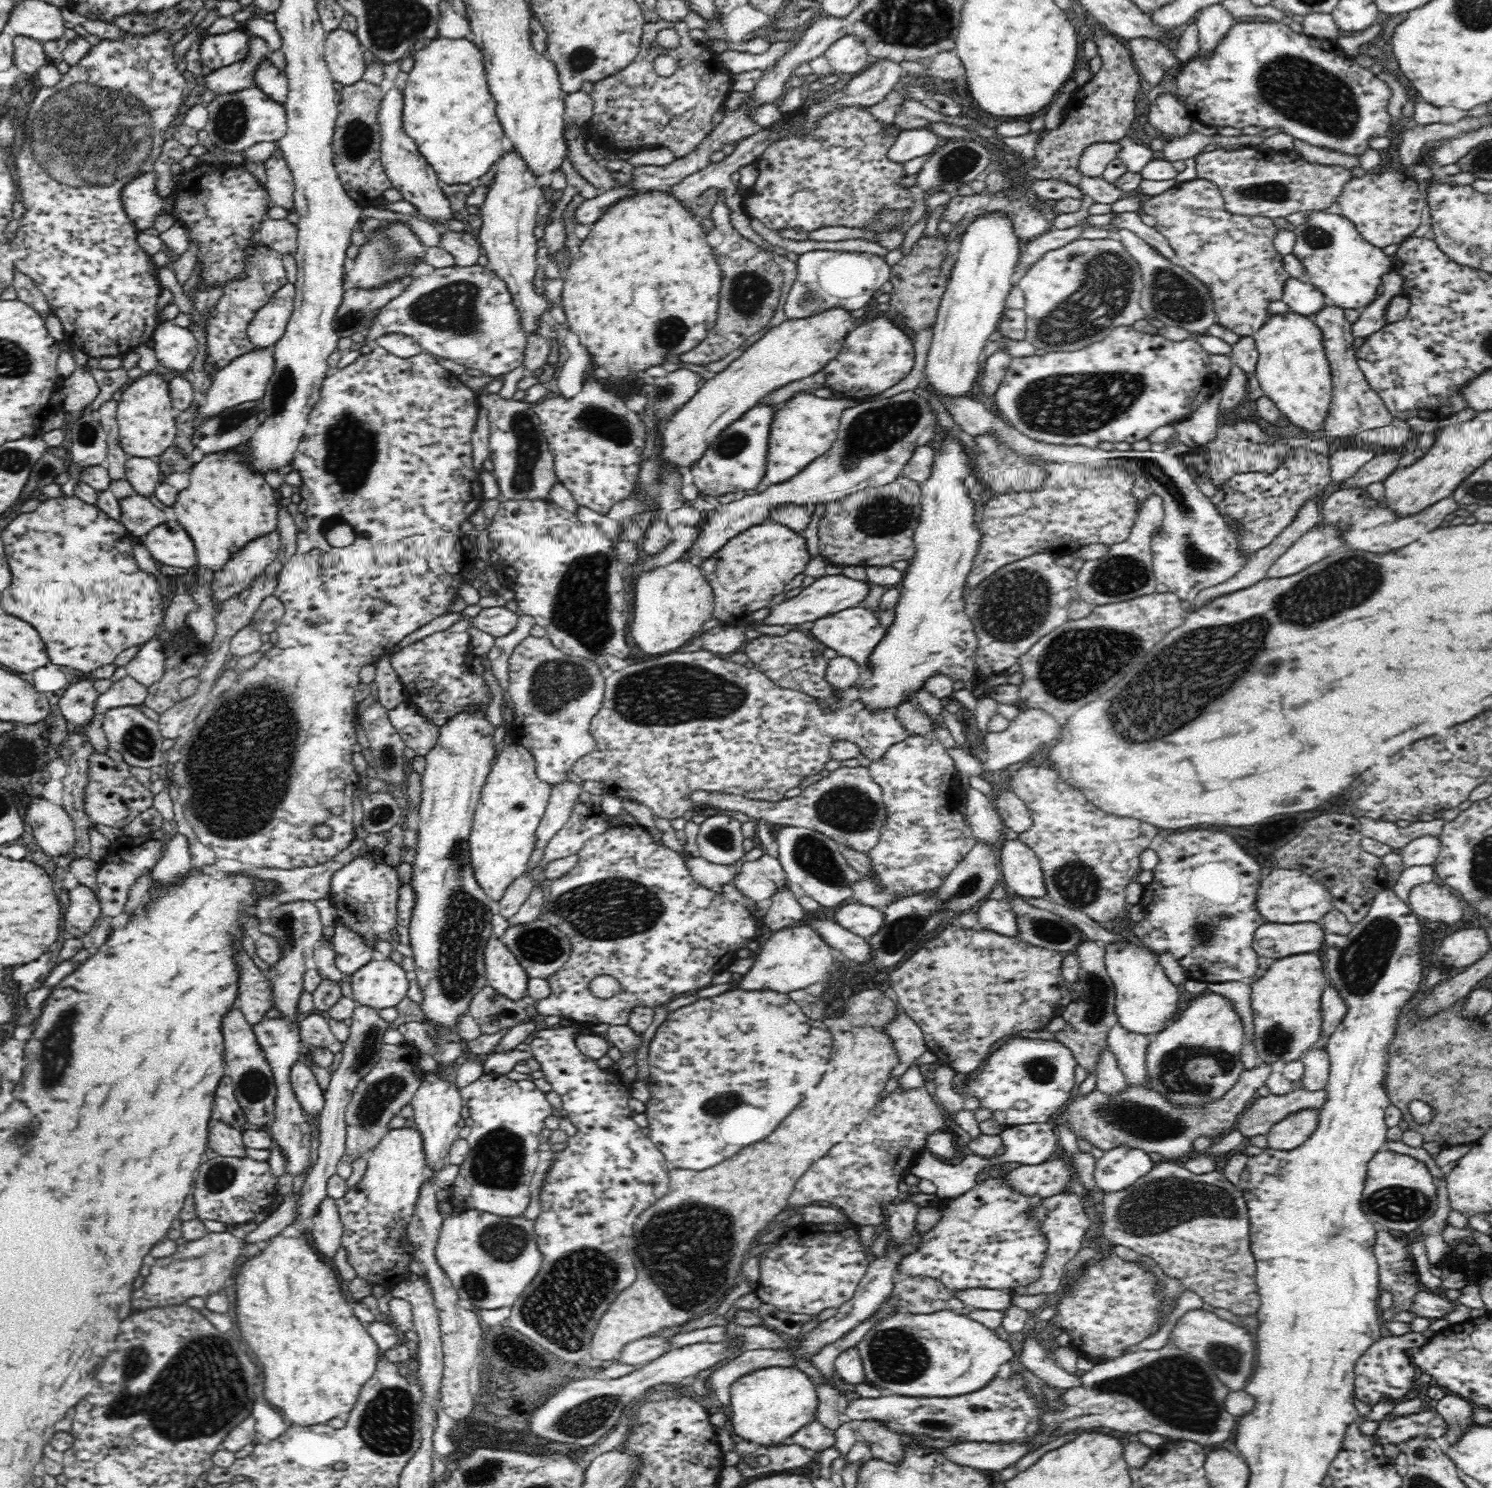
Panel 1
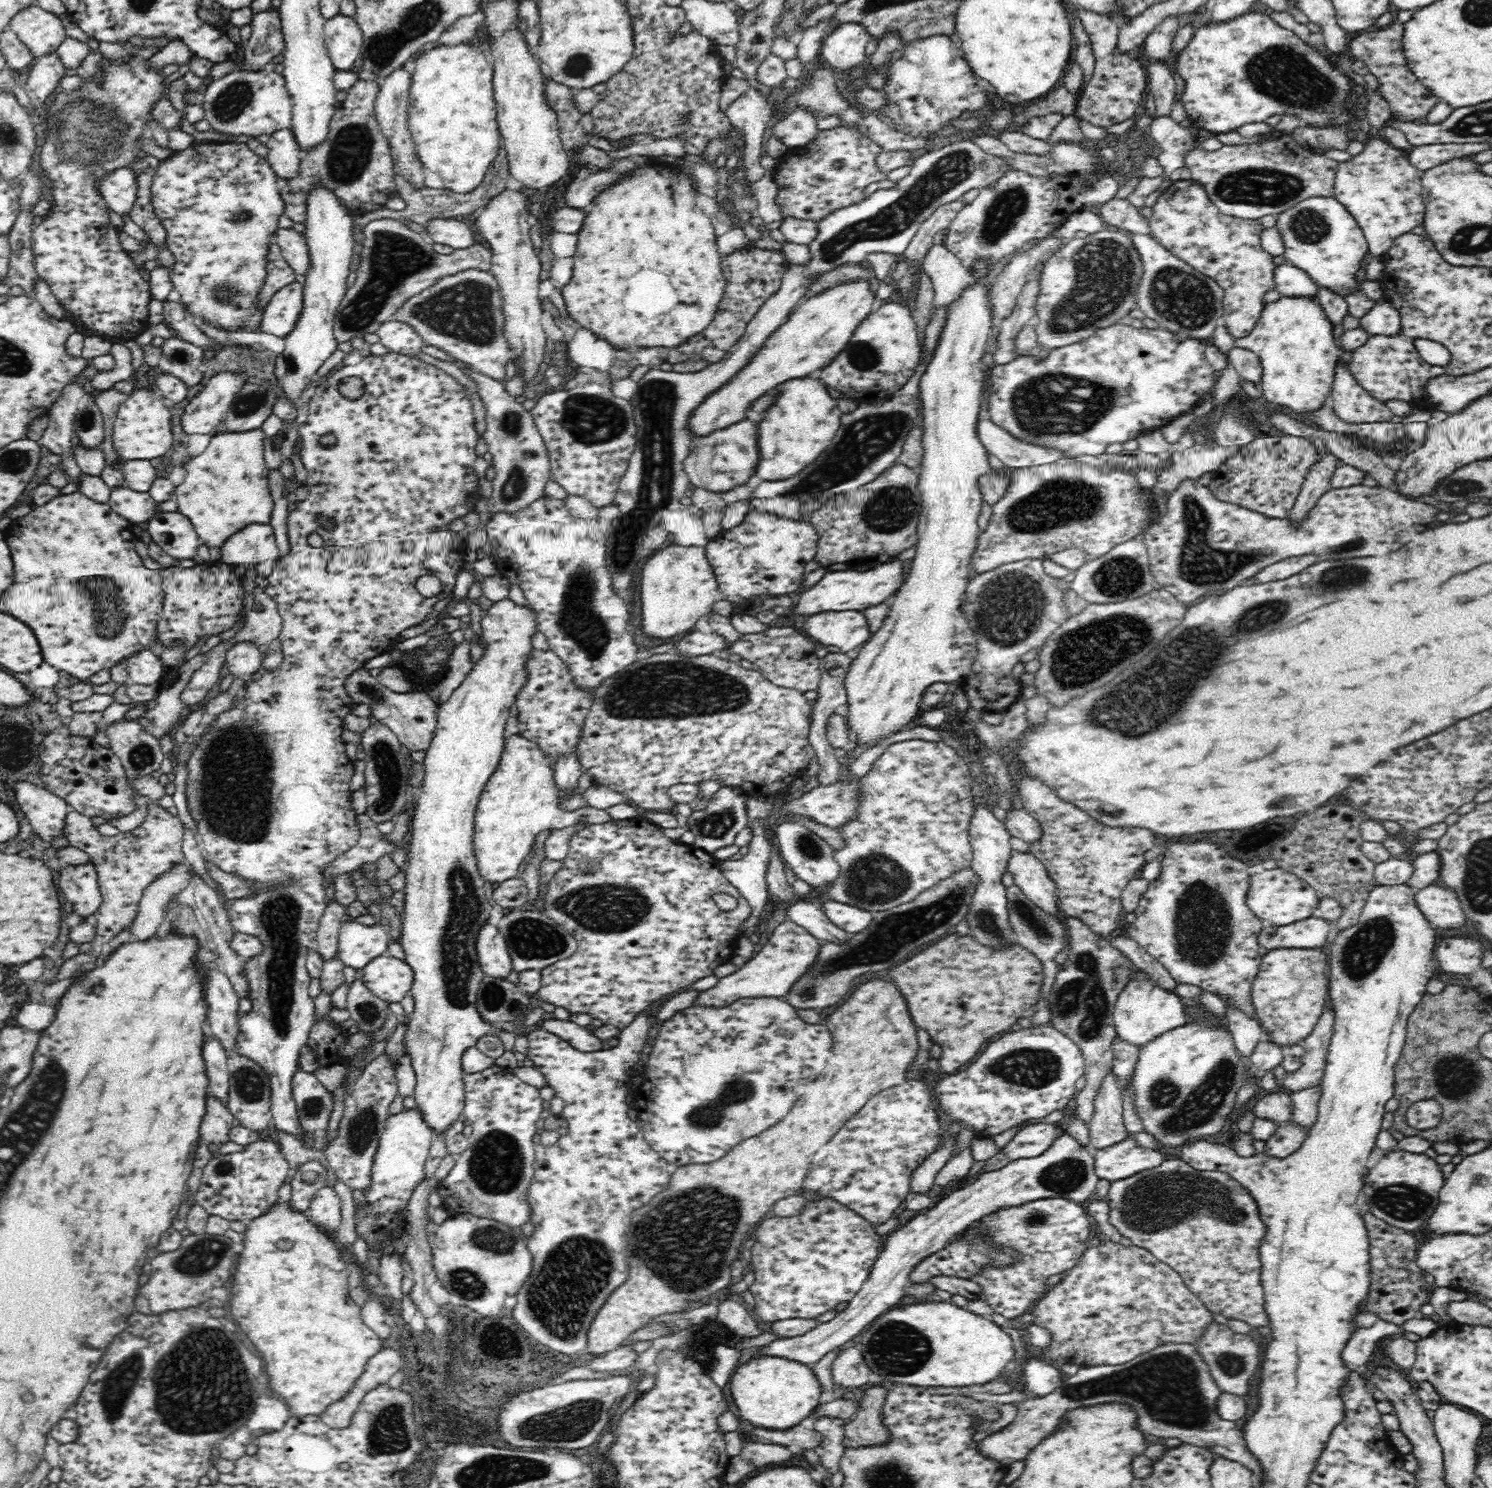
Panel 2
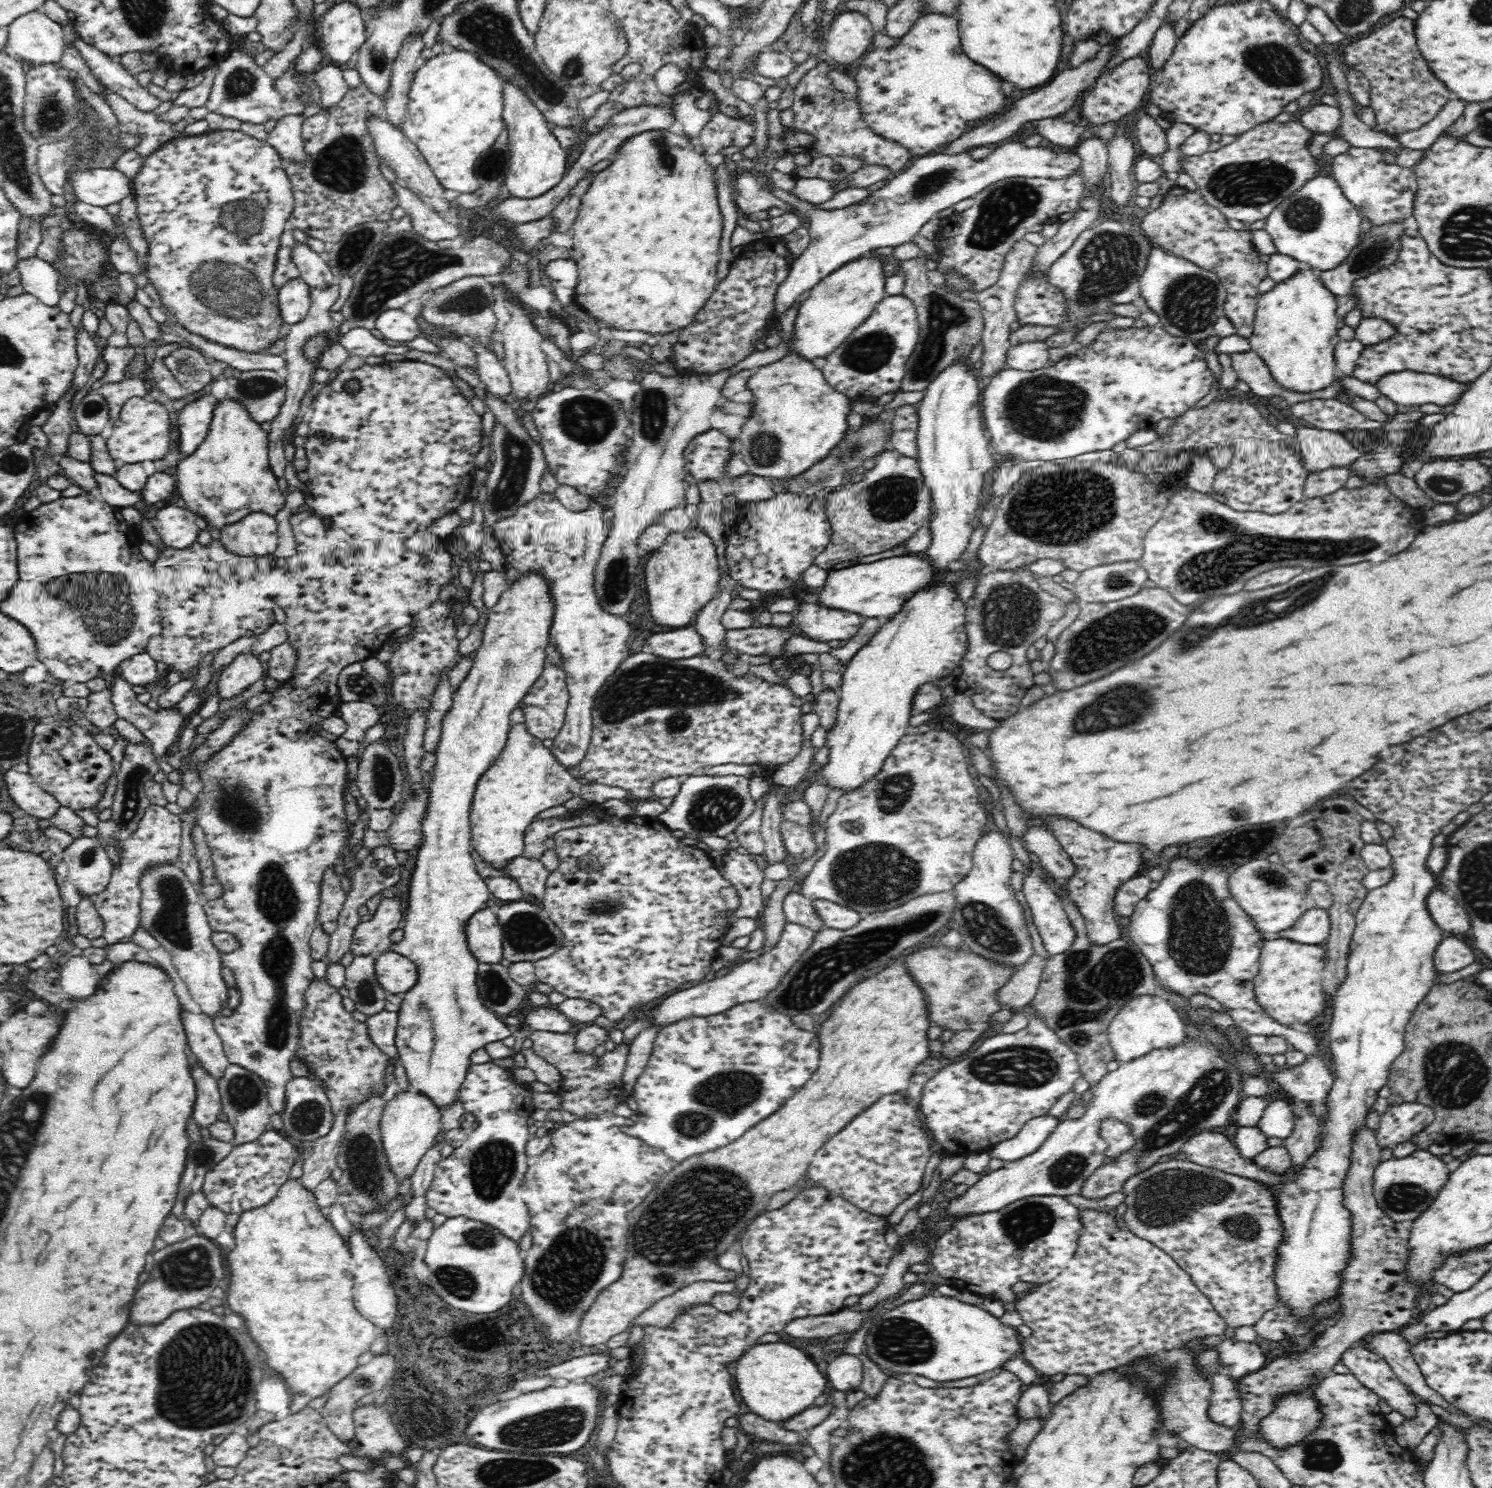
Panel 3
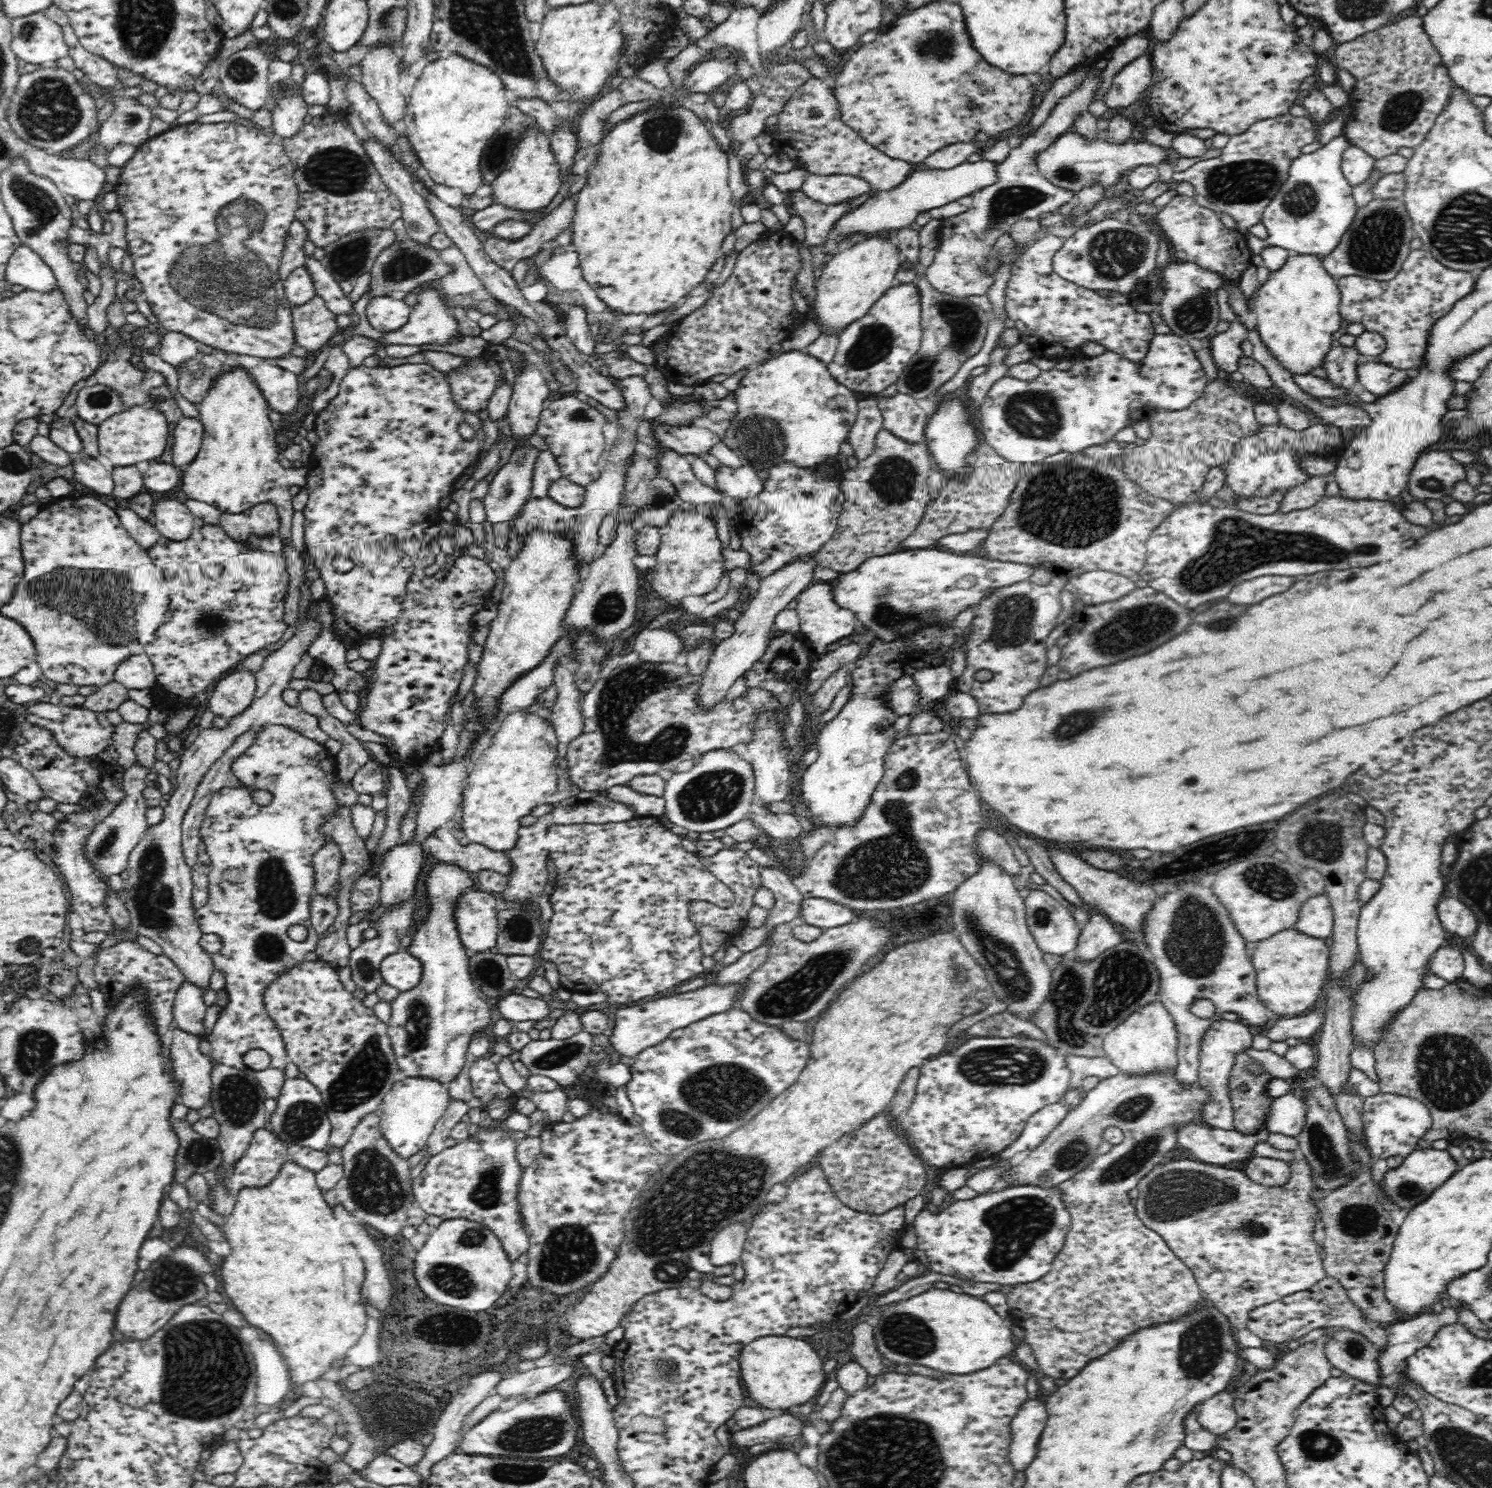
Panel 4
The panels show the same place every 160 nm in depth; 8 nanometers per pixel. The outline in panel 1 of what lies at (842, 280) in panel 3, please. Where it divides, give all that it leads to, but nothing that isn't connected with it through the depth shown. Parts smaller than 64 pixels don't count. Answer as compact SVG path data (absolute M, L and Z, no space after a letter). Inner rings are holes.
M832 306L806 318L786 319L770 328L726 369L706 380L697 393L669 418L662 431L663 458L673 466L692 466L702 458L720 432L758 405L769 392L823 370L842 350L850 326L858 322L852 311L843 306Z

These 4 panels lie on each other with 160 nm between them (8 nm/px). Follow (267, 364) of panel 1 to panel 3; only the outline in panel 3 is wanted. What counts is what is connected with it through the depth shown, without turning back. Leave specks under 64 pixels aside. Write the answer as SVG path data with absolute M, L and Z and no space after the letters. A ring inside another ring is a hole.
M204 395L178 412L180 454L190 456L202 444L208 434L216 402L218 399L213 395Z

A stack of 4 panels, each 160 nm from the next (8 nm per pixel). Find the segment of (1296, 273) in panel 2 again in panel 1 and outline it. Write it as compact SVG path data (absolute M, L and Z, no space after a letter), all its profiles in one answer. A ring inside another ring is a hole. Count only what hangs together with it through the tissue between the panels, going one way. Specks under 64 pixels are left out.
M1290 277L1284 282L1281 298L1292 312L1310 317L1325 306L1326 297L1312 284Z

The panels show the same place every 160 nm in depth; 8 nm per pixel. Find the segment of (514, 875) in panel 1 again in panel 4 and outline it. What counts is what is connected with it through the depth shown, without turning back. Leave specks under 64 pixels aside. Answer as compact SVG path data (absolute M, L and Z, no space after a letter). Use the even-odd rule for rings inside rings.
M518 710L506 715L492 736L492 745L482 750L480 758L467 776L466 787L463 788L462 830L470 843L478 843L490 850L503 852L512 849L518 839L520 818L530 815L532 808L540 804L554 804L578 792L576 785L568 778L566 770L558 765L558 738L551 721L540 713L529 713Z

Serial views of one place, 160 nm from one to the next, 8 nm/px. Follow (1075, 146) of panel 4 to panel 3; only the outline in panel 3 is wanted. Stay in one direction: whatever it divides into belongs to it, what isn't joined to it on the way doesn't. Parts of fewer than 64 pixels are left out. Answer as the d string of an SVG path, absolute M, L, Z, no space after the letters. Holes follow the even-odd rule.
M1011 141L996 148L985 158L975 160L968 151L957 155L934 152L913 158L907 169L861 202L840 210L819 210L810 203L796 202L795 207L810 217L811 242L791 264L787 280L777 290L775 318L790 308L806 290L820 283L848 262L866 256L876 248L898 247L911 242L932 218L956 203L973 198L995 182L1007 178L1064 178L1081 168L1081 156L1073 149L1054 150L1048 146L1026 147Z

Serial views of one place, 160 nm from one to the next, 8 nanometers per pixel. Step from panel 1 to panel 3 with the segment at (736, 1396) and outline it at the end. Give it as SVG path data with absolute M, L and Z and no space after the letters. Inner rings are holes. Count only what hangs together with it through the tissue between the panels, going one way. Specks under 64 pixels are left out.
M780 1341L756 1343L750 1346L742 1353L734 1370L733 1378L736 1379L738 1390L748 1406L748 1410L772 1422L782 1422L782 1420L788 1420L788 1418L800 1414L820 1394L830 1390L826 1373L818 1369L818 1364L805 1350Z

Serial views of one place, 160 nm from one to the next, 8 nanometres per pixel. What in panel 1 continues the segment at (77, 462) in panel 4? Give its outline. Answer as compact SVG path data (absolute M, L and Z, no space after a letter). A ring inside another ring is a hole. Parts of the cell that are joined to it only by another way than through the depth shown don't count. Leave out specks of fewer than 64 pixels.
M140 494L118 500L120 503L120 522L134 538L143 538L152 527L166 522L164 511L150 501L149 497Z

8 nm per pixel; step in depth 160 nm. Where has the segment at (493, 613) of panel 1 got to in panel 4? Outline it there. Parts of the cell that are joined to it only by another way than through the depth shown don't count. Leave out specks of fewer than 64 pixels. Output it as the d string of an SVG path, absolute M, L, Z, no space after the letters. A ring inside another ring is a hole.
M536 528L524 534L521 544L509 566L501 572L502 598L497 604L495 621L489 624L490 630L481 660L476 664L477 678L472 691L476 695L475 702L480 707L480 713L486 717L490 717L497 710L497 699L520 677L520 674L538 666L546 658L550 648L558 642L563 631L565 614L574 598L574 586L582 580L585 572L582 566L579 566L573 542L565 534ZM438 864L426 879L426 892L428 892L428 916L418 925L416 934L412 936L412 944L406 950L417 957L422 963L423 973L418 986L401 992L398 998L391 1001L391 1016L388 1022L388 1034L391 1038L391 1047L395 1054L395 1062L404 1077L433 1078L438 1082L447 1084L458 1076L467 1060L467 1050L474 1032L486 1031L490 1026L490 1005L486 997L481 997L479 991L472 985L468 970L470 968L469 957L464 951L464 945L458 936L456 923L454 923L454 900L466 890L472 888L472 878L466 869L450 865Z

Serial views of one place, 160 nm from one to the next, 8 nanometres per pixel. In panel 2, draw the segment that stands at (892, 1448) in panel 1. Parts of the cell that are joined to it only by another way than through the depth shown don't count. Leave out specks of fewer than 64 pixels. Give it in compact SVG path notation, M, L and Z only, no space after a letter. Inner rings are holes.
M884 1383L872 1384L865 1390L852 1421L844 1425L844 1437L850 1440L850 1447L882 1445L888 1440L890 1434L880 1415L887 1394Z

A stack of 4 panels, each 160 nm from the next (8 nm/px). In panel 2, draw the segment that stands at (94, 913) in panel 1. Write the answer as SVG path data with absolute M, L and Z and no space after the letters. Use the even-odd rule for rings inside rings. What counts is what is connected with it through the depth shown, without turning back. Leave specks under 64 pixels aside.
M94 862L63 864L59 878L65 900L72 903L74 912L81 919L92 916L98 910L103 896Z

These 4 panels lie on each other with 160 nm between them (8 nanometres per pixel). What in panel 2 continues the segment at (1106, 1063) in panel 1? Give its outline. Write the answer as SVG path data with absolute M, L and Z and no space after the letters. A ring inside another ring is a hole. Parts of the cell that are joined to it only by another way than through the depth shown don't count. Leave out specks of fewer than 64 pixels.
M1114 1072L1104 1078L1094 1101L1094 1112L1089 1122L1089 1144L1096 1151L1134 1139L1146 1150L1158 1152L1159 1148L1151 1134L1127 1131L1123 1117L1123 1094Z

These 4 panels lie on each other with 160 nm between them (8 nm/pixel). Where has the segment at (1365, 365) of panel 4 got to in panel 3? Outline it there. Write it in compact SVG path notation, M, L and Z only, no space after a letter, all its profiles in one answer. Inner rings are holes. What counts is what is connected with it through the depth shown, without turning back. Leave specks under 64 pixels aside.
M1410 370L1384 374L1374 386L1398 406L1438 404L1446 406L1460 398L1462 383L1430 373Z

